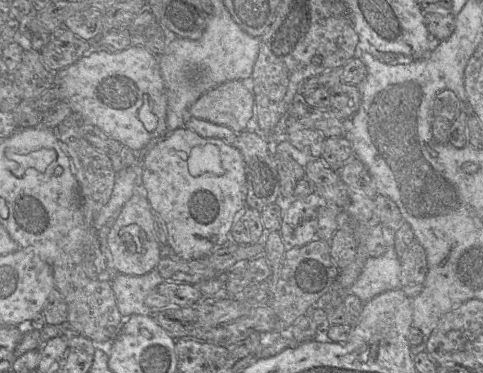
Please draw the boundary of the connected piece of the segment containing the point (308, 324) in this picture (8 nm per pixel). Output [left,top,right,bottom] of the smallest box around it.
[291,305,329,344]

